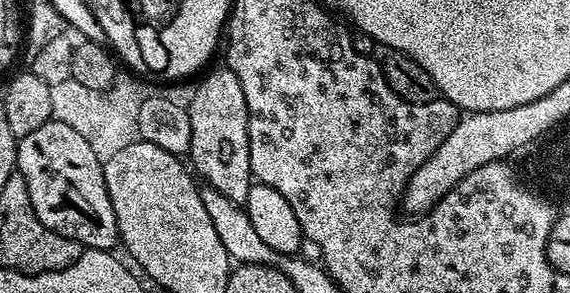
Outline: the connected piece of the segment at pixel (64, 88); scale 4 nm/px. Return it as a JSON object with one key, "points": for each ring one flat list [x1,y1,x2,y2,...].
{"points":[[132,73,118,77,108,90,91,89,72,78,54,85,50,87,51,118,71,125,92,146,97,159,105,162,125,146,139,140,139,107,150,89,136,78]]}

